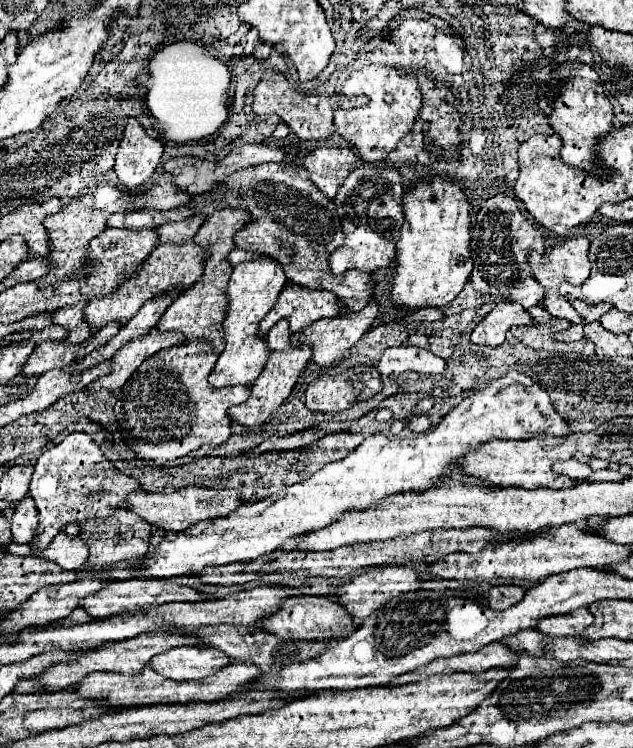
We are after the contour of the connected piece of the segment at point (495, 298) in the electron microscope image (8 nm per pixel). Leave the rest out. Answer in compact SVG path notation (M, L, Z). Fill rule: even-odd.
M468 281L463 290L458 294L456 299L444 307L440 307L443 313L443 318L454 315L454 313L461 313L465 310L480 309L485 304L496 302L498 304L501 300L500 295L482 295L476 291L471 282Z

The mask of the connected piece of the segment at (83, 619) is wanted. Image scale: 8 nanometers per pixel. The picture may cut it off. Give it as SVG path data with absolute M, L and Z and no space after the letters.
M78 607L64 621L52 621L52 625L80 625L80 623L88 623L88 621L92 621L92 617L88 613L84 613L84 609Z

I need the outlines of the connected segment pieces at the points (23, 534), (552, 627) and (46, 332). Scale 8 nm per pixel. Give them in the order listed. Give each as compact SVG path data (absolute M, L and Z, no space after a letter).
M26 495L12 517L12 541L14 543L30 543L36 535L36 527L38 527L38 511L36 505L32 501L30 495Z
M581 607L564 615L546 617L538 623L538 631L550 637L570 637L582 634L593 622L594 617L588 607Z
M52 325L52 327L46 327L46 329L42 329L42 331L22 331L20 333L20 339L30 339L30 341L34 341L34 343L44 343L44 341L62 341L62 339L66 339L66 335L68 335L68 331L64 329L64 327L58 327L58 325Z

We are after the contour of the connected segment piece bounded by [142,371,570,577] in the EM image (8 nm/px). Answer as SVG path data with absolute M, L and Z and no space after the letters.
M510 371L508 375L492 381L486 389L466 397L460 405L446 413L434 429L428 429L412 439L374 433L344 459L328 463L310 479L290 485L258 503L240 505L226 517L198 521L190 529L178 533L174 541L162 541L142 565L146 569L144 577L188 575L198 573L202 565L258 559L260 555L276 551L284 545L284 541L296 535L328 527L348 509L368 509L368 505L376 505L376 501L384 501L384 497L392 497L396 493L424 493L424 489L430 489L436 481L444 481L446 473L454 469L456 463L468 455L468 451L482 445L486 441L486 433L498 439L526 439L538 433L568 435L570 429L554 411L548 393L538 383L524 373Z

